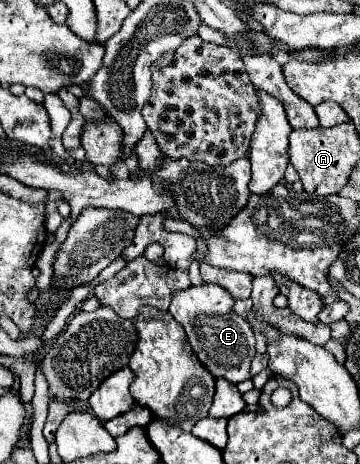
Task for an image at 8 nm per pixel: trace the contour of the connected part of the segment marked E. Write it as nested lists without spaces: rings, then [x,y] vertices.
[[[204,282],[200,286],[190,286],[186,290],[178,290],[172,296],[170,314],[180,322],[186,330],[188,342],[200,362],[212,372],[212,376],[222,376],[232,384],[244,382],[250,376],[250,362],[256,354],[254,350],[254,334],[248,322],[242,316],[232,312],[234,298],[228,290],[218,284]]]

